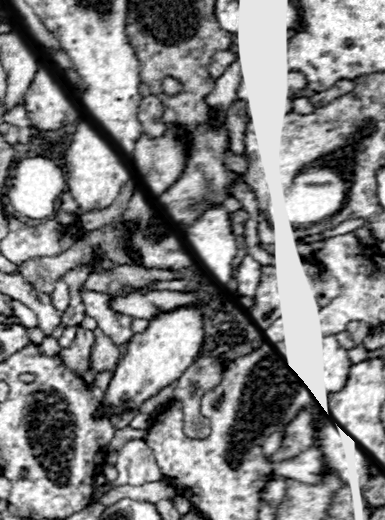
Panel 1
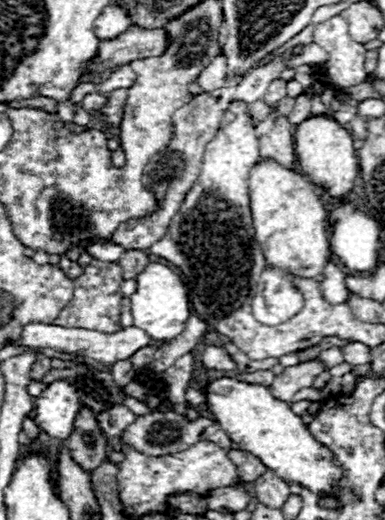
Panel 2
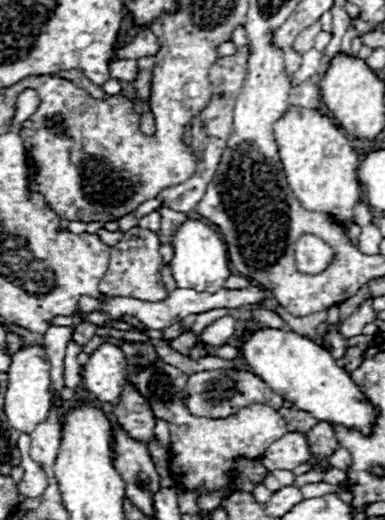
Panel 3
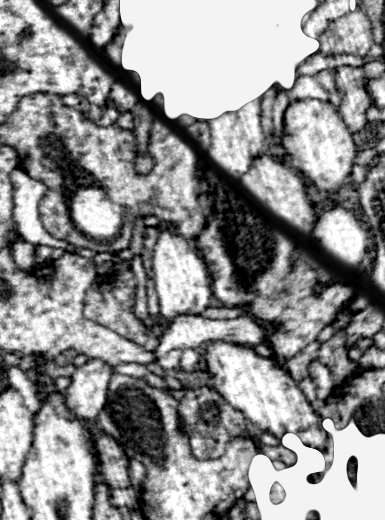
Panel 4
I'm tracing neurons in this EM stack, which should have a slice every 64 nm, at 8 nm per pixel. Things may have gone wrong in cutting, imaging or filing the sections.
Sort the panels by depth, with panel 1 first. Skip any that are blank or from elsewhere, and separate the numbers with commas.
1, 4, 3, 2

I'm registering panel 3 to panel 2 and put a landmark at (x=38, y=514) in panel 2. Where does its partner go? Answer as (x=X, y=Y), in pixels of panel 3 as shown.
(x=92, y=483)

